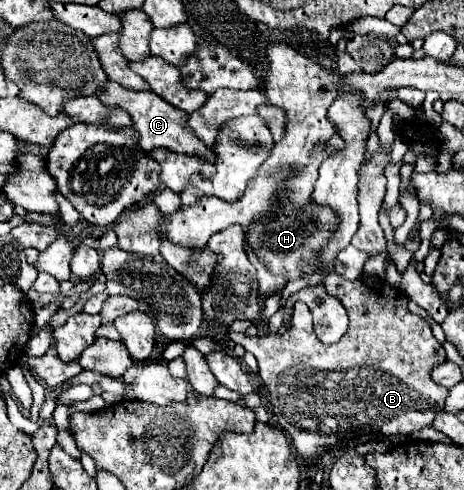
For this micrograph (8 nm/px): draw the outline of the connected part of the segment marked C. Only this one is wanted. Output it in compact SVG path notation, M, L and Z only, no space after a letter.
M106 80L106 86L102 86L102 90L98 90L98 100L108 106L110 110L114 108L122 108L124 112L128 112L128 116L134 122L134 130L138 132L138 146L142 146L142 150L150 152L152 148L168 148L174 152L186 152L186 154L196 154L202 156L210 162L214 162L214 154L206 148L204 142L200 142L192 130L186 126L186 118L188 114L184 110L174 108L172 104L168 104L166 100L162 100L160 96L144 90L144 92L136 92L124 86L118 86L112 80Z

